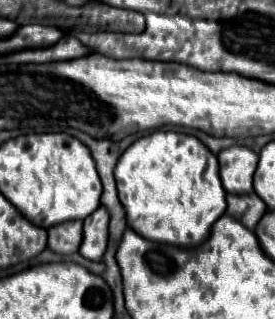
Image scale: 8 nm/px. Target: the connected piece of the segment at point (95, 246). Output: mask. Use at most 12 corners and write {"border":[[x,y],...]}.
{"border":[[99,206],[83,220],[79,254],[99,262],[107,248],[109,212]]}

